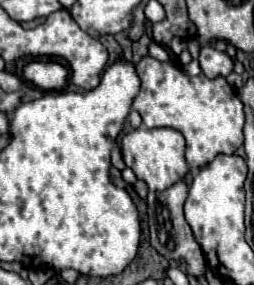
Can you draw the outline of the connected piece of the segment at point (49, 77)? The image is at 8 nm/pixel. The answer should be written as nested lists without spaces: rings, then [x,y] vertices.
[[[37,57],[23,65],[23,77],[45,91],[59,91],[69,81],[69,69],[61,59]]]

